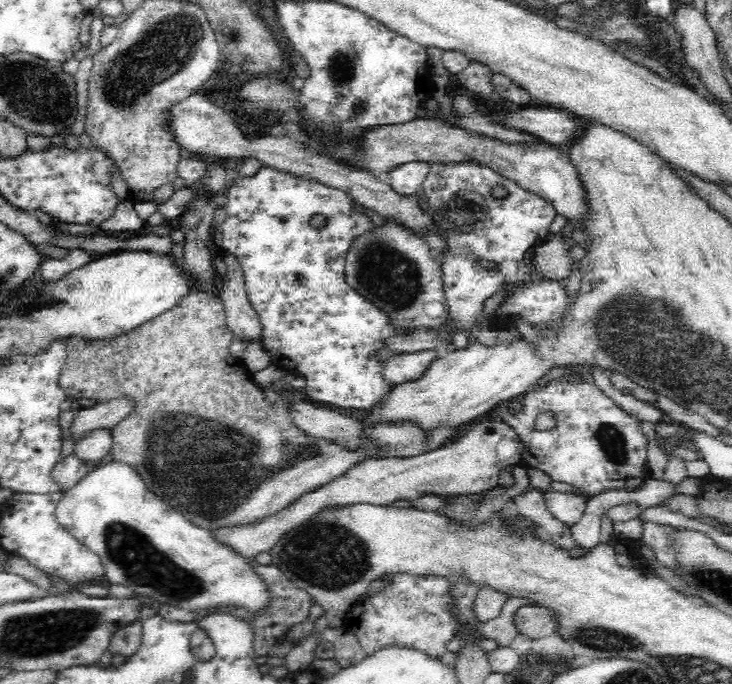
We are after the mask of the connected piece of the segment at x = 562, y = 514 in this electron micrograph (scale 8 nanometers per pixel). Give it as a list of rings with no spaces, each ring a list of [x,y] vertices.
[[[548,490],[543,495],[552,514],[568,525],[578,524],[589,504],[582,494]]]

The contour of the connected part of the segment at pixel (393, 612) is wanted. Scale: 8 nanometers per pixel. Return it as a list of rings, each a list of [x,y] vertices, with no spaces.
[[[402,575],[394,577],[377,593],[366,590],[364,595],[347,611],[344,629],[355,637],[355,641],[366,652],[367,656],[389,648],[414,650],[426,657],[438,660],[448,652],[446,645],[460,630],[464,630],[462,617],[458,613],[456,596],[453,595],[451,584],[440,577],[411,577]]]

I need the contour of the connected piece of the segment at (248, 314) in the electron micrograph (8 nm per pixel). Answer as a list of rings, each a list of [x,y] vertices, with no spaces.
[[[223,254],[223,258],[227,270],[222,278],[222,292],[218,295],[225,310],[225,326],[234,339],[259,342],[262,327],[248,298],[243,271],[236,257]]]

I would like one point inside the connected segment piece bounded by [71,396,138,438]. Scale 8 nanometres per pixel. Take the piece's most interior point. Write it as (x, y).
(107, 414)

